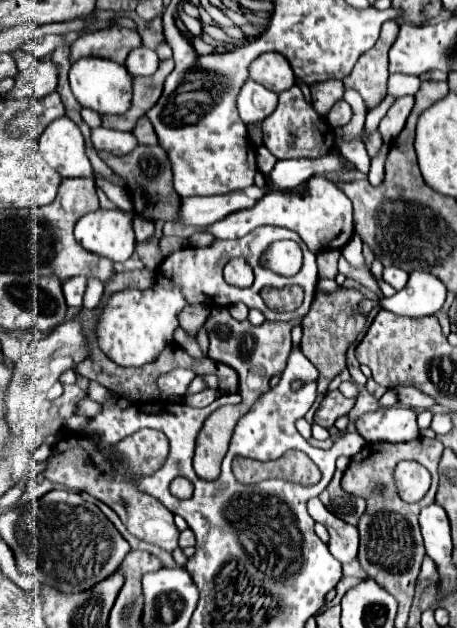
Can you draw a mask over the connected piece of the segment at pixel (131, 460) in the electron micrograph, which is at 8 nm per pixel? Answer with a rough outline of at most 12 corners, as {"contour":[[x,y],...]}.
{"contour":[[151,428],[107,456],[85,434],[61,436],[43,478],[91,494],[133,536],[177,548],[173,514],[139,492],[137,476],[167,460]]}

